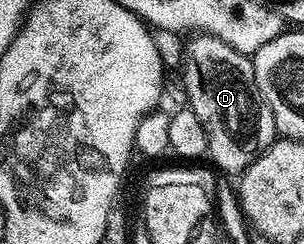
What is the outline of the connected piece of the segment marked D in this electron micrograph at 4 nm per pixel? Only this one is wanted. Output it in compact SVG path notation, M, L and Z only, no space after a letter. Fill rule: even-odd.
M195 32L188 38L191 39L188 42L186 39L181 46L181 71L183 70L183 90L187 93L186 105L205 128L207 154L215 161L216 168L232 176L238 176L277 141L273 112L269 104L265 104L257 88L255 64L248 55L229 48L225 40L217 40L217 36L212 34Z

